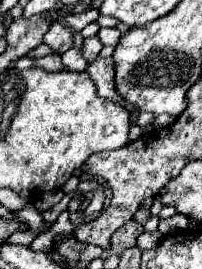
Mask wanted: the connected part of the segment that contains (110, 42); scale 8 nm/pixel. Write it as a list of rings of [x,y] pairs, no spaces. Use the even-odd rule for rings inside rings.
[[[101,28],[97,36],[101,38],[103,46],[117,46],[119,38],[121,38],[121,32],[117,28]]]

